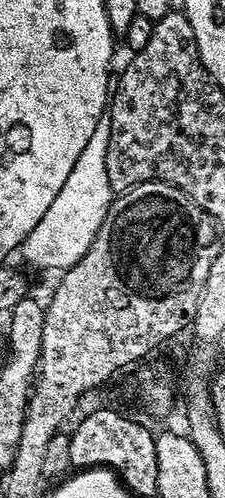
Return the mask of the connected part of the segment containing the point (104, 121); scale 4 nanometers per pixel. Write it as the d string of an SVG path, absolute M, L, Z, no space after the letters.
M104 114L98 117L98 125L94 125L94 133L82 153L78 153L78 161L74 161L74 169L70 169L70 177L58 189L58 197L54 197L50 209L42 216L42 221L30 229L30 233L18 248L21 255L32 267L41 267L44 271L63 273L73 267L90 249L98 229L102 229L102 221L106 221L106 213L112 204L114 193L110 189L110 177L106 177L106 145L110 145L110 117Z

